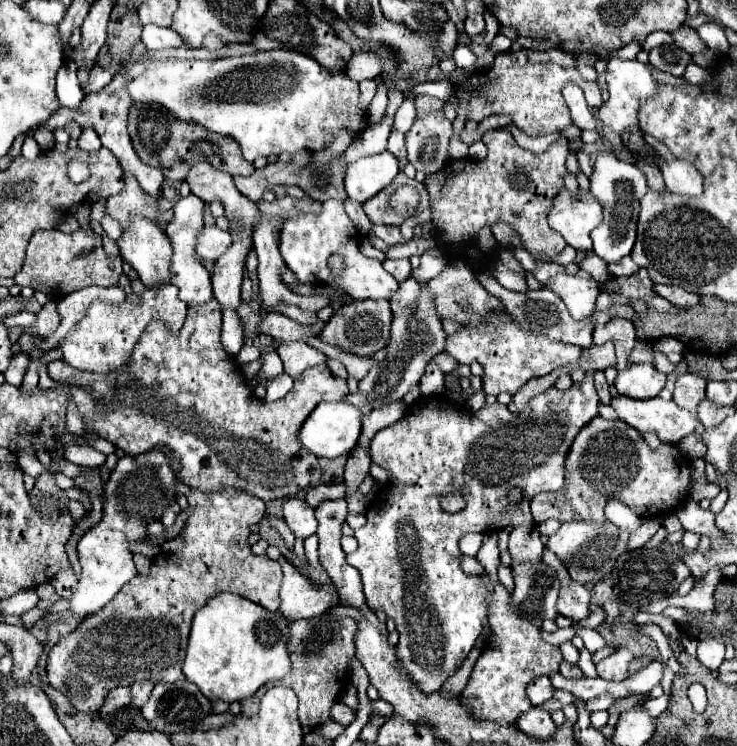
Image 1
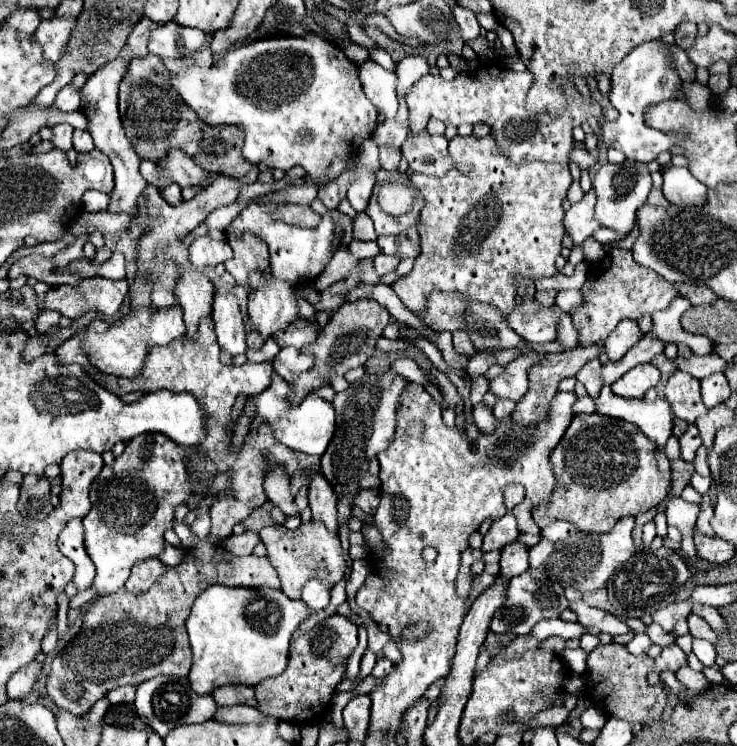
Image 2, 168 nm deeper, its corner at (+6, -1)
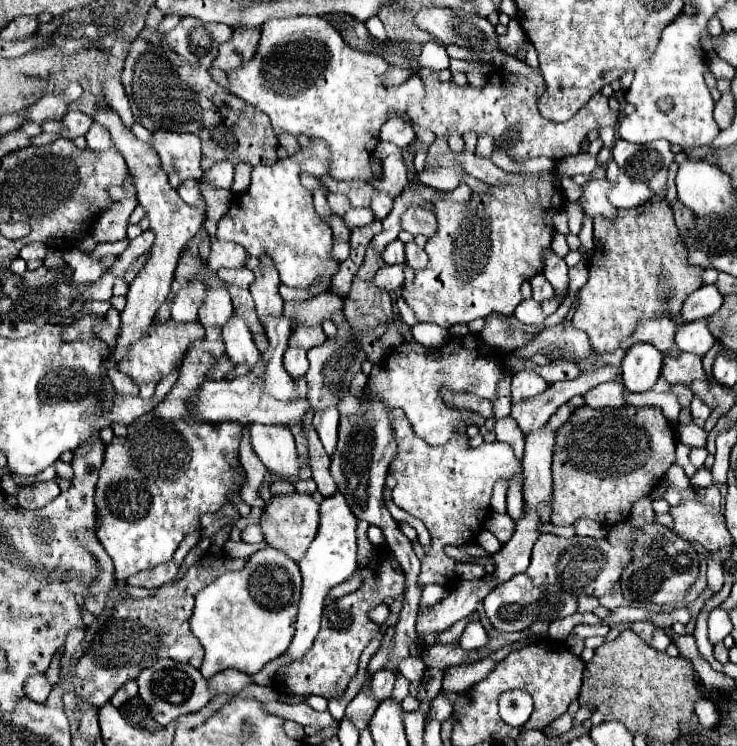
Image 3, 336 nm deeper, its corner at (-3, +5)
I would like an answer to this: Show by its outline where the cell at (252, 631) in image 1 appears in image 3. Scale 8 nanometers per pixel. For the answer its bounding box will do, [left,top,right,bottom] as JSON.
[191,546,299,678]

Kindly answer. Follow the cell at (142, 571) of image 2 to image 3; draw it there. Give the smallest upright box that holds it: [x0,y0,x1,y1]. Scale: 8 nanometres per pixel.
[127,560,177,588]

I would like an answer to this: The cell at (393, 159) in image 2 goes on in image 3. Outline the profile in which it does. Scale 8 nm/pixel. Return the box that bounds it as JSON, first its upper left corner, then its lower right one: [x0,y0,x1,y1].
[373,154,409,198]

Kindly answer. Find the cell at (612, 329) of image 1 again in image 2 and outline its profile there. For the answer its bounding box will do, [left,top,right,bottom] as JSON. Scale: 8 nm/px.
[604,320,642,362]

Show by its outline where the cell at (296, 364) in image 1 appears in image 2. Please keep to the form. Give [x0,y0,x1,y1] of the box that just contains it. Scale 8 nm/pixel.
[272,346,314,382]

